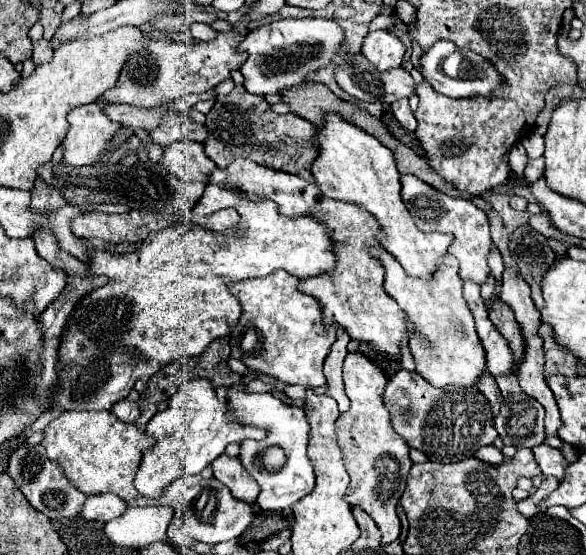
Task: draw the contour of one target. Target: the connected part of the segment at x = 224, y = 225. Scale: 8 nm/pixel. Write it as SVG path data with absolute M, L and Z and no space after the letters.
M229 207L229 209L221 209L209 217L195 217L193 221L199 223L201 227L209 229L209 231L217 231L217 233L223 233L223 231L229 231L233 229L237 223L239 223L241 215L237 213L237 209Z

